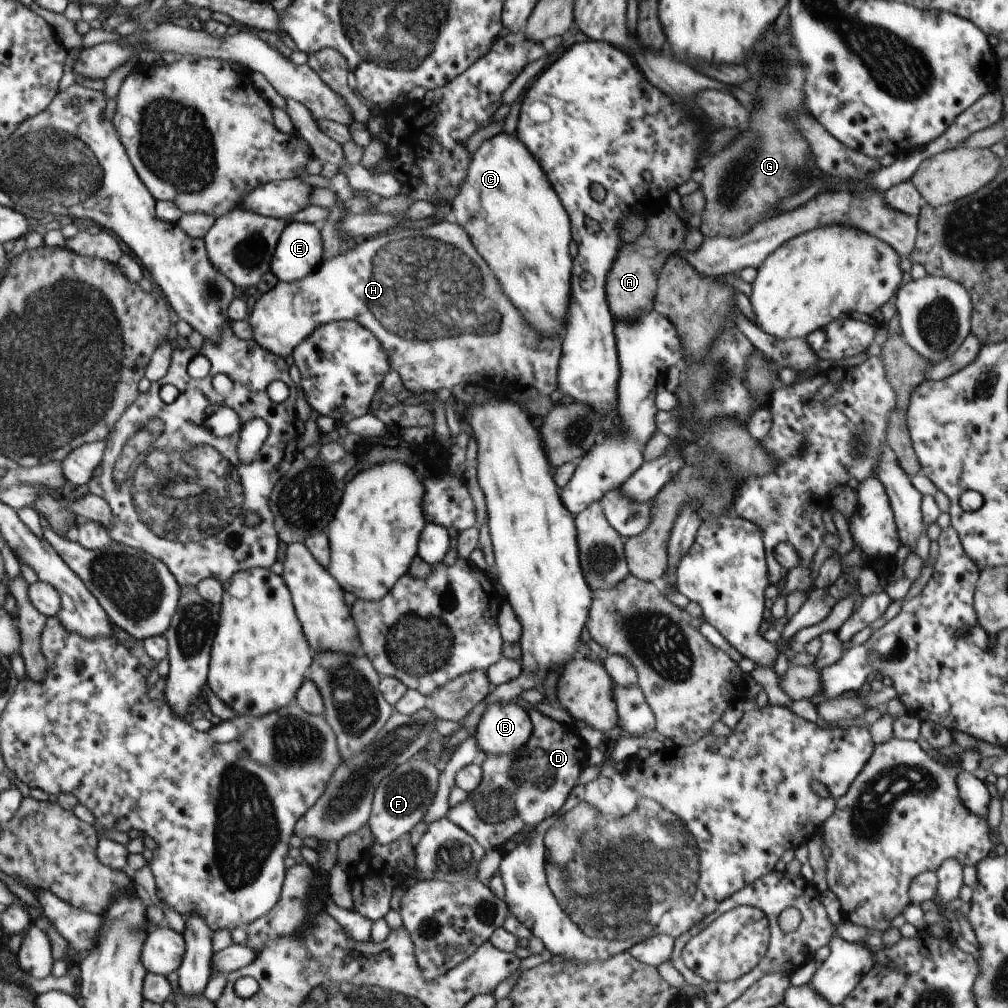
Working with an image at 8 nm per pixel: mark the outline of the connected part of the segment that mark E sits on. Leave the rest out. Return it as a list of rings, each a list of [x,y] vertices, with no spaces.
[[[292,221],[280,235],[270,271],[279,281],[293,283],[312,274],[323,261],[321,229],[312,223]]]

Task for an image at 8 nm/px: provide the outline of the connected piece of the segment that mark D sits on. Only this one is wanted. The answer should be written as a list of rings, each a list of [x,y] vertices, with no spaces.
[[[524,705],[533,731],[524,748],[508,755],[487,755],[482,767],[483,779],[476,790],[467,796],[466,800],[449,807],[446,818],[456,826],[463,828],[473,836],[486,851],[500,850],[515,834],[533,830],[545,818],[551,817],[562,808],[570,791],[576,786],[579,774],[583,771],[588,760],[590,748],[579,735],[575,726],[567,726],[543,715],[532,705]]]

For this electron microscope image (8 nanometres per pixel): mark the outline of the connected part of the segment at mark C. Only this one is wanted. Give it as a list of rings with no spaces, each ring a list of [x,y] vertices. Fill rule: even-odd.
[[[500,133],[484,139],[480,148],[473,153],[468,174],[455,196],[452,207],[453,221],[470,234],[478,254],[490,264],[498,276],[504,294],[522,312],[525,321],[542,334],[562,337],[570,302],[570,266],[573,258],[568,252],[571,237],[571,222],[559,196],[549,183],[544,169],[515,133]]]

